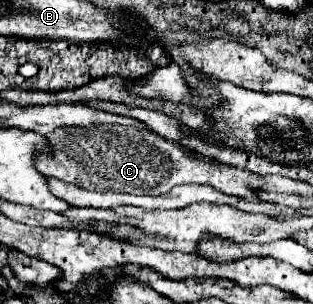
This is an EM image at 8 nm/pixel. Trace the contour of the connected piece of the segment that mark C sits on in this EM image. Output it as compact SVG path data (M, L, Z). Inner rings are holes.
M90 125L56 129L48 135L54 157L38 157L36 167L46 177L56 177L90 191L114 191L132 195L162 195L180 183L204 183L242 199L260 201L256 191L274 191L262 177L224 163L206 163L184 155L178 143L156 137L150 131L122 125Z

